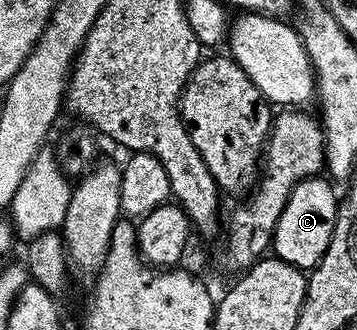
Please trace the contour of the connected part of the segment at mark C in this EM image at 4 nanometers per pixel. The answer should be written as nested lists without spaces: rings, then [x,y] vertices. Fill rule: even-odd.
[[[325,176],[304,178],[291,192],[273,229],[272,253],[302,272],[312,270],[320,262],[323,252],[327,252],[327,244],[331,244],[339,205],[339,194],[333,191],[332,185],[334,183]]]

